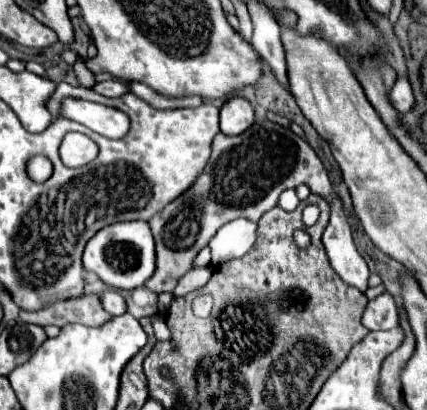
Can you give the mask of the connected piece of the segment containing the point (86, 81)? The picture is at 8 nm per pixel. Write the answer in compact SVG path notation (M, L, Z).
M77 56L77 62L75 62L73 69L81 86L91 89L95 85L94 75L87 69L85 60L81 56Z

